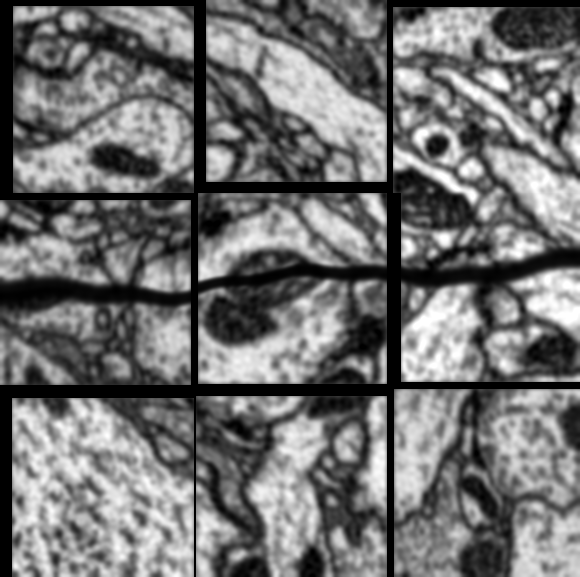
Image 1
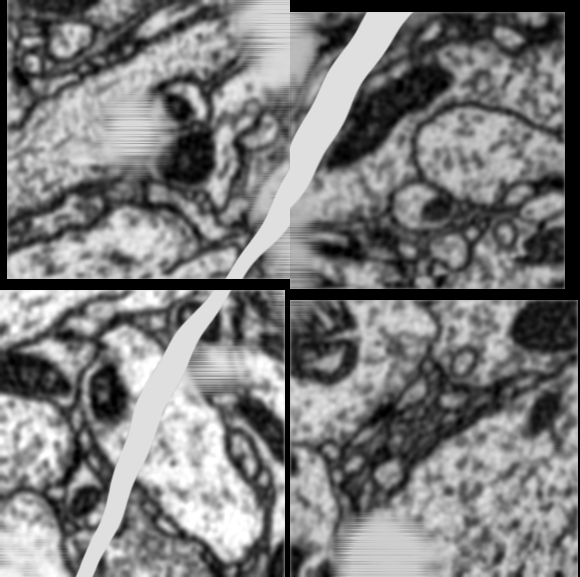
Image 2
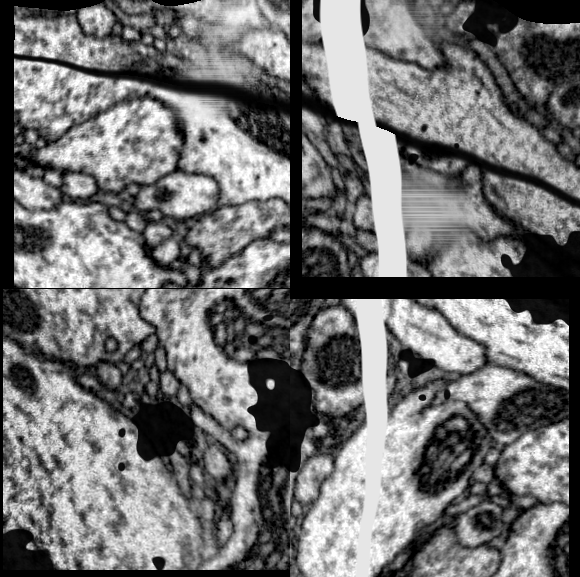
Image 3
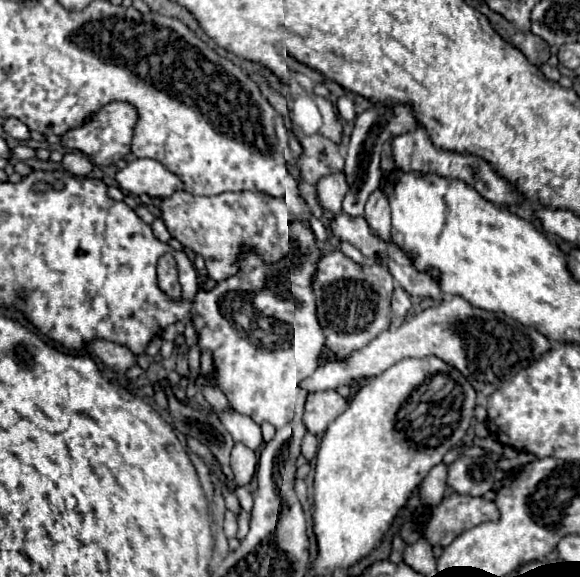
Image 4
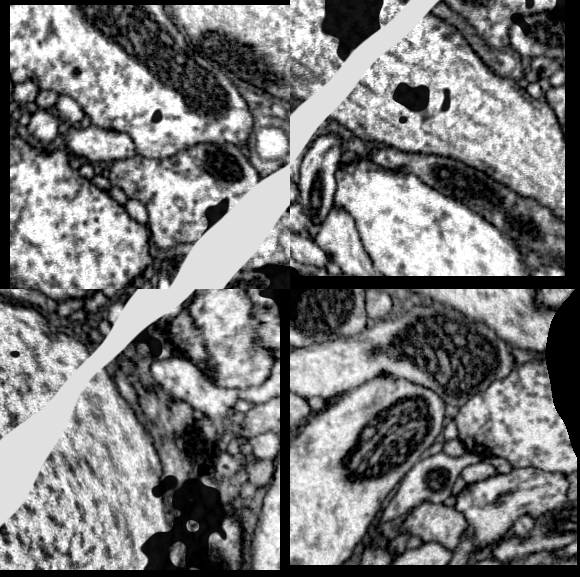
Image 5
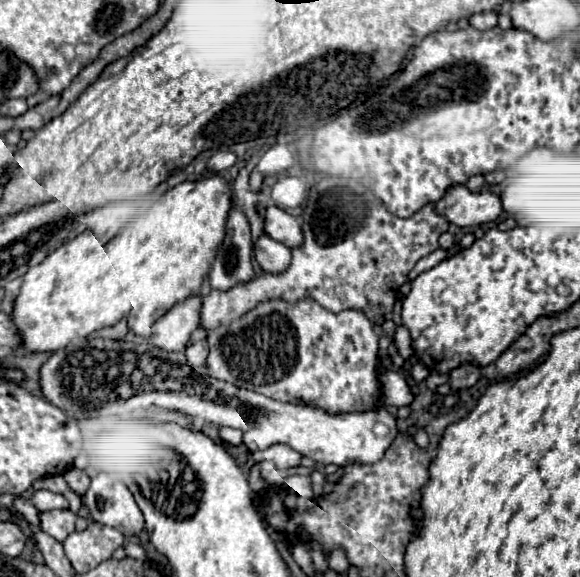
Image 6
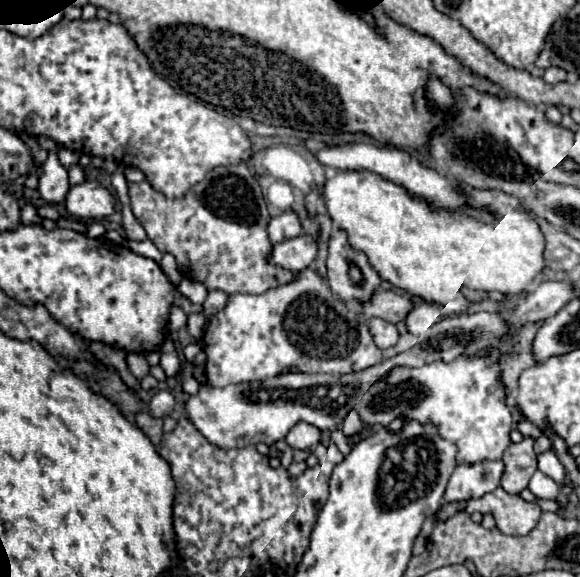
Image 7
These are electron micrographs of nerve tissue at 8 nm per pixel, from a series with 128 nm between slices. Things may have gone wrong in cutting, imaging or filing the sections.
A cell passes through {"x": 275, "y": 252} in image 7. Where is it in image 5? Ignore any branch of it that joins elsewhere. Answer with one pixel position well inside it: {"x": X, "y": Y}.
{"x": 294, "y": 218}

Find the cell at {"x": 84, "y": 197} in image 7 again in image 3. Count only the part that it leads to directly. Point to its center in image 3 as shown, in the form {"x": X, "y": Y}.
{"x": 185, "y": 196}

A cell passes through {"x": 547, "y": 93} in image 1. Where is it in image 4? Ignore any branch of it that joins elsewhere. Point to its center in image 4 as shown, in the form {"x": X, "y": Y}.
{"x": 572, "y": 56}

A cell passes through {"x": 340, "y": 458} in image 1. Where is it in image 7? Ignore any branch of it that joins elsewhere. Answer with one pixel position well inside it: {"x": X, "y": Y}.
{"x": 303, "y": 436}

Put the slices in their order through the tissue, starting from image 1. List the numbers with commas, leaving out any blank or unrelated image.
1, 2, 3, 4, 5, 6, 7

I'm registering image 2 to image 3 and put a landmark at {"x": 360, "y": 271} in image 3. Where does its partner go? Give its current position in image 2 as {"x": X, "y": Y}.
{"x": 268, "y": 263}

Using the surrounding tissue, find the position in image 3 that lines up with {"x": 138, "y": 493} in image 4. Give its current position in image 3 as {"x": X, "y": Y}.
{"x": 108, "y": 501}

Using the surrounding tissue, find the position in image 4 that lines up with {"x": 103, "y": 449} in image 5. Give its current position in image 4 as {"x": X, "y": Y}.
{"x": 134, "y": 472}

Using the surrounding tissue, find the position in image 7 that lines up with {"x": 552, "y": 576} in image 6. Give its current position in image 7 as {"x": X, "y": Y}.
{"x": 47, "y": 572}

